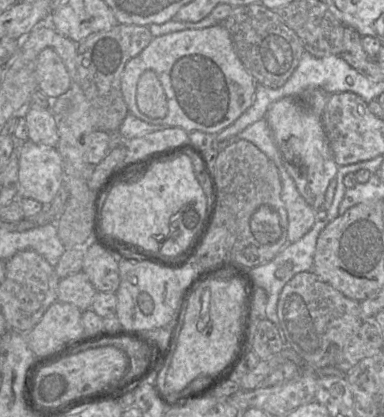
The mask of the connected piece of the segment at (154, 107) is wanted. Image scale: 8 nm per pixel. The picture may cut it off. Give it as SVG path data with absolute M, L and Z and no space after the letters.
M146 70L139 78L136 93L137 106L150 118L164 118L168 113L166 93L153 70Z

